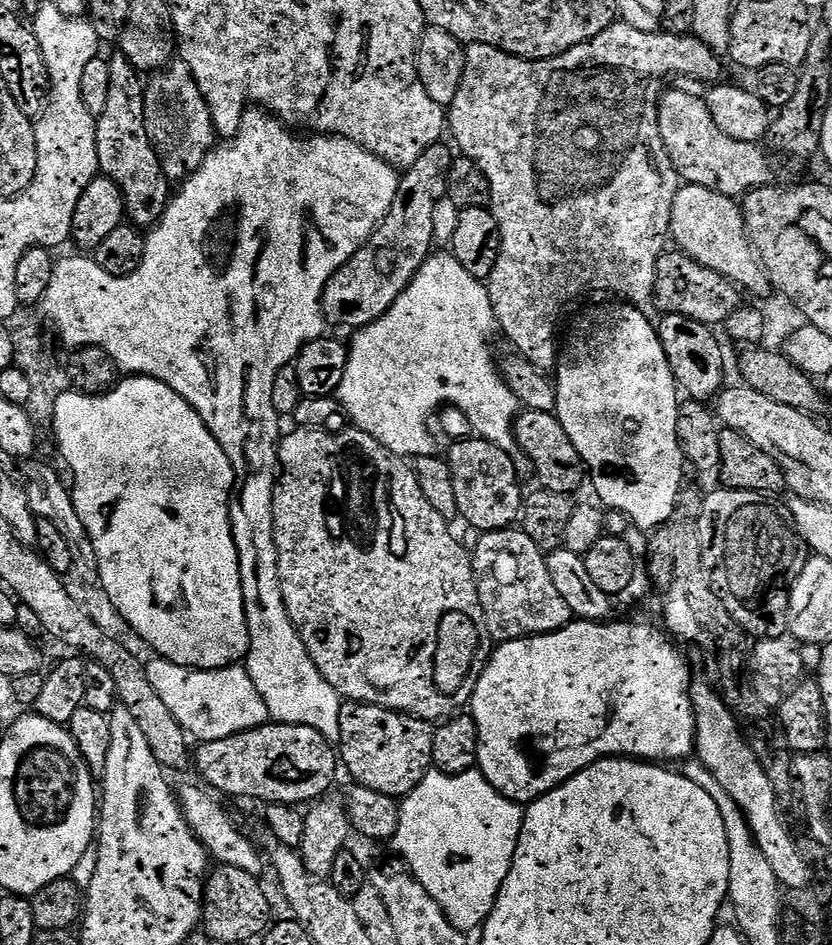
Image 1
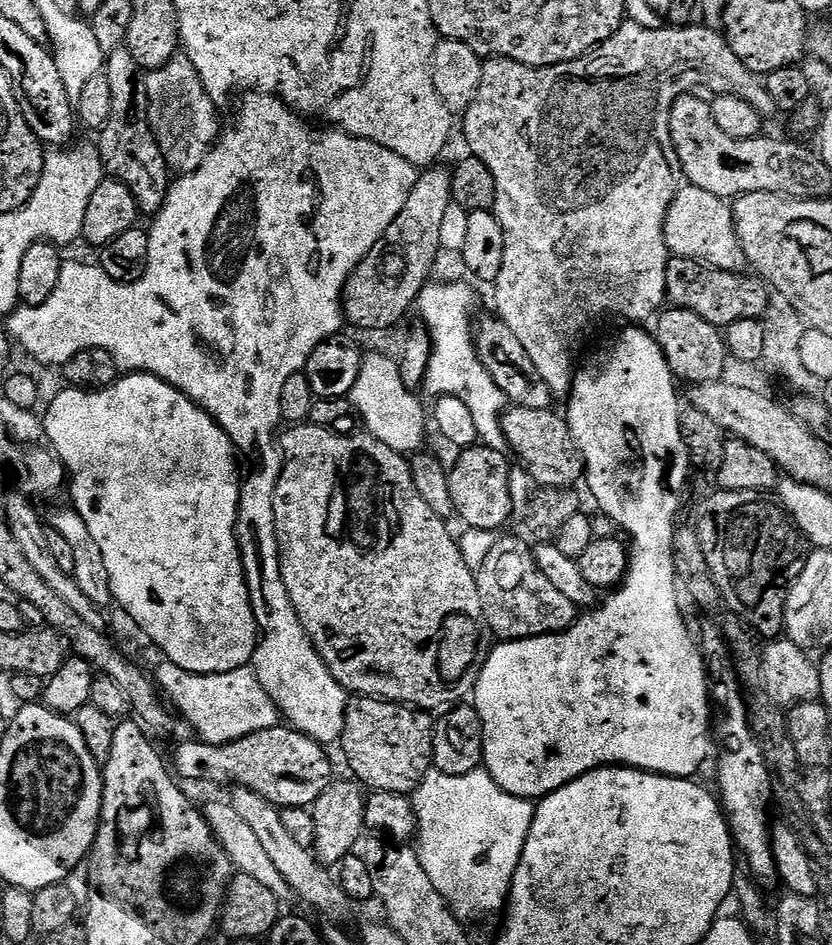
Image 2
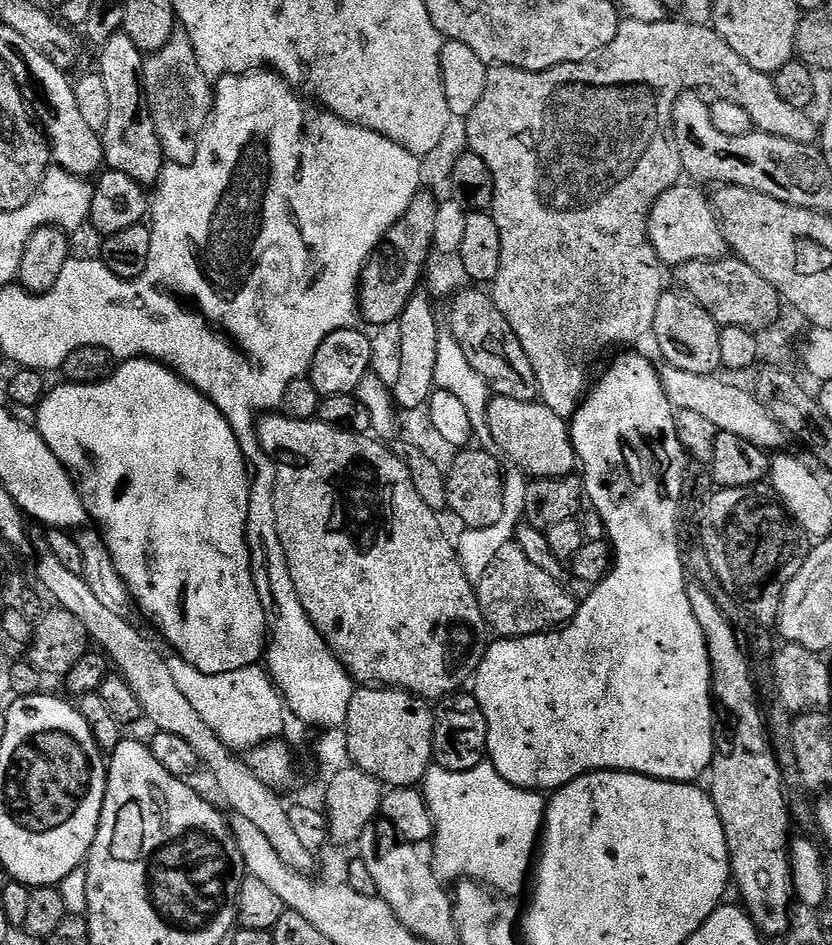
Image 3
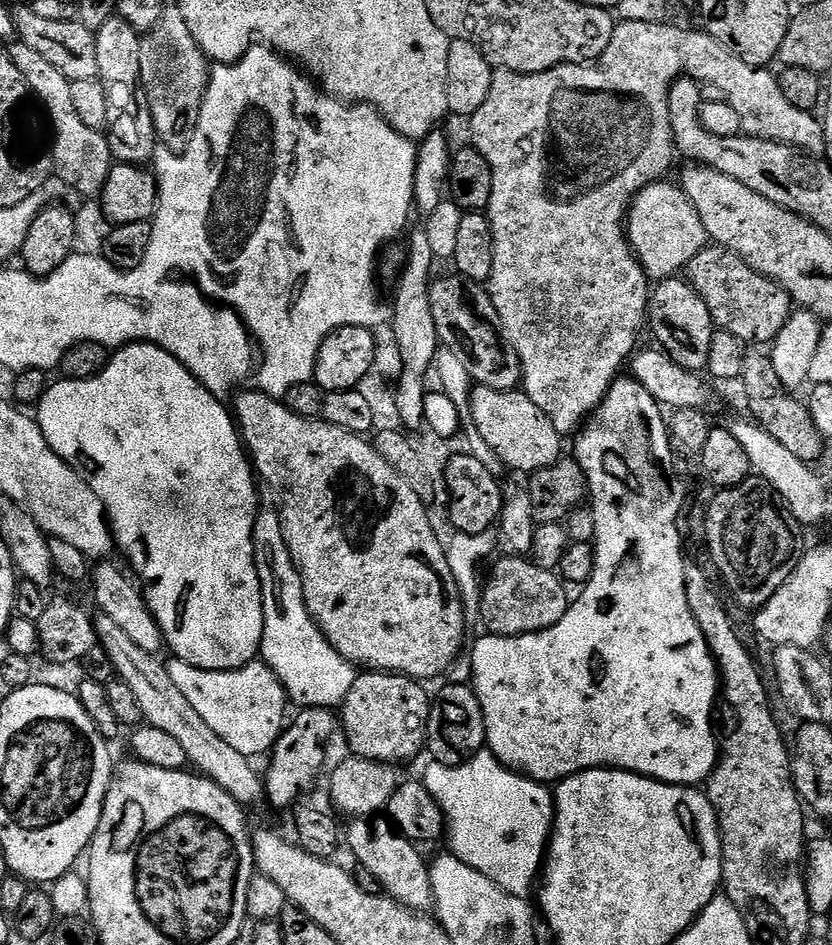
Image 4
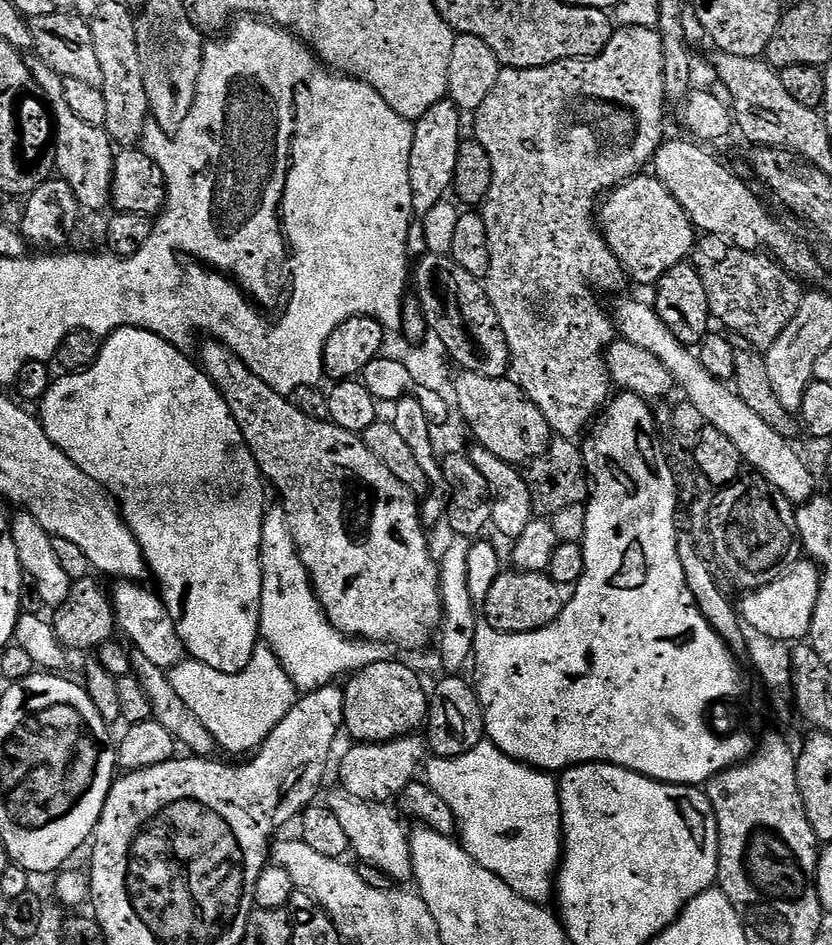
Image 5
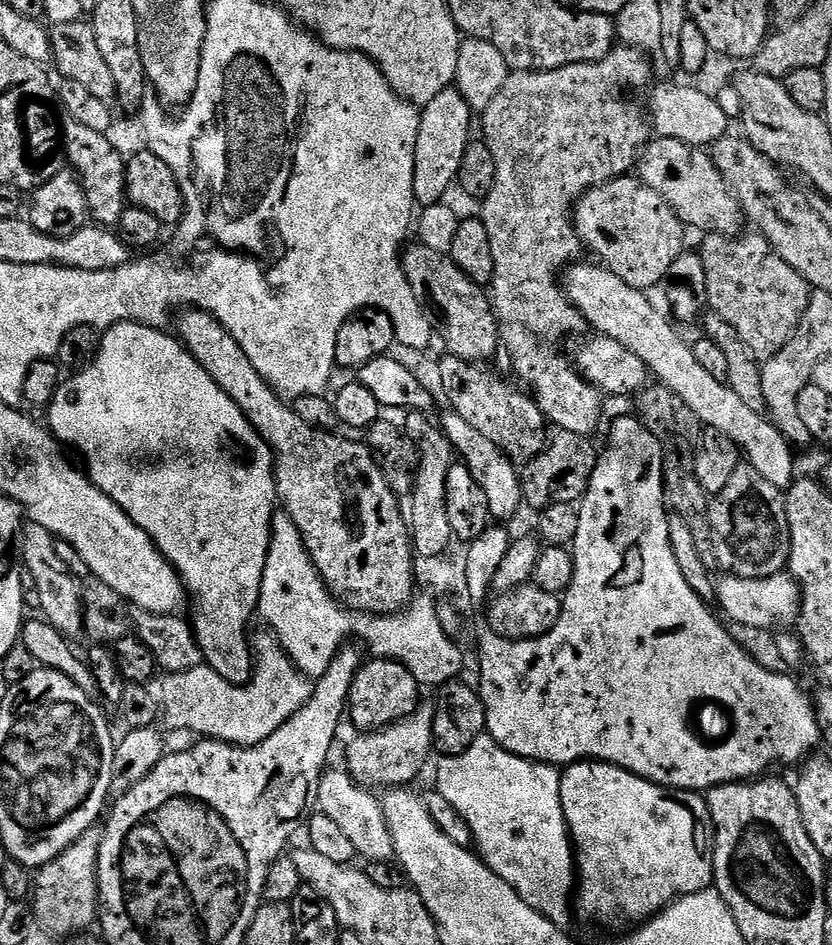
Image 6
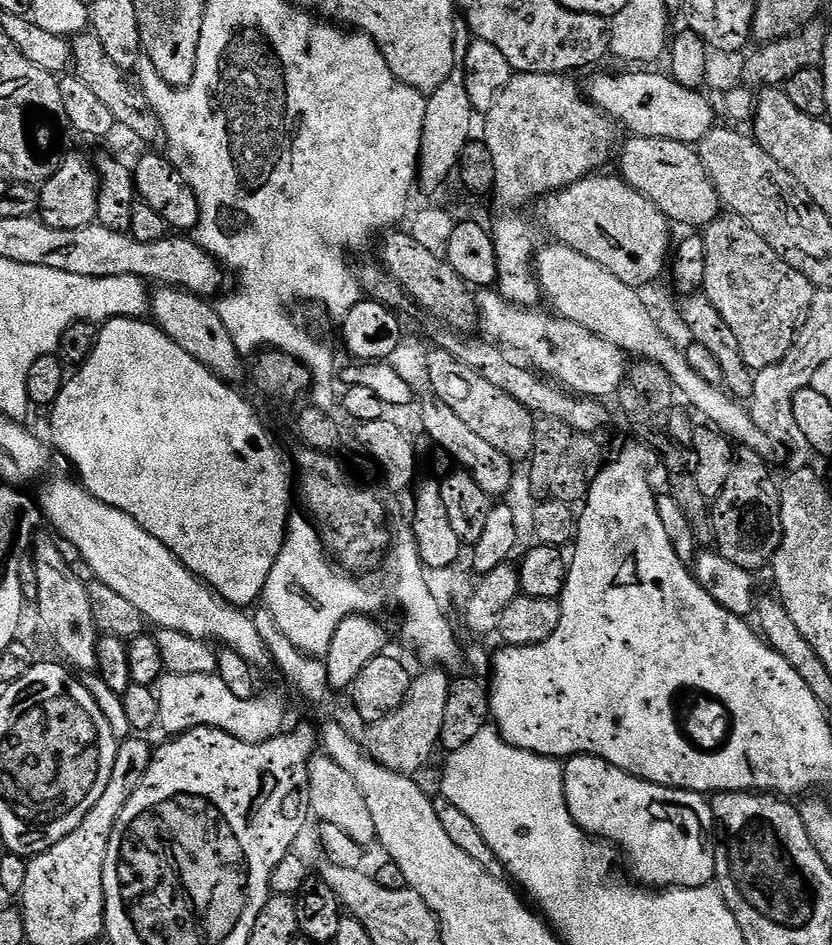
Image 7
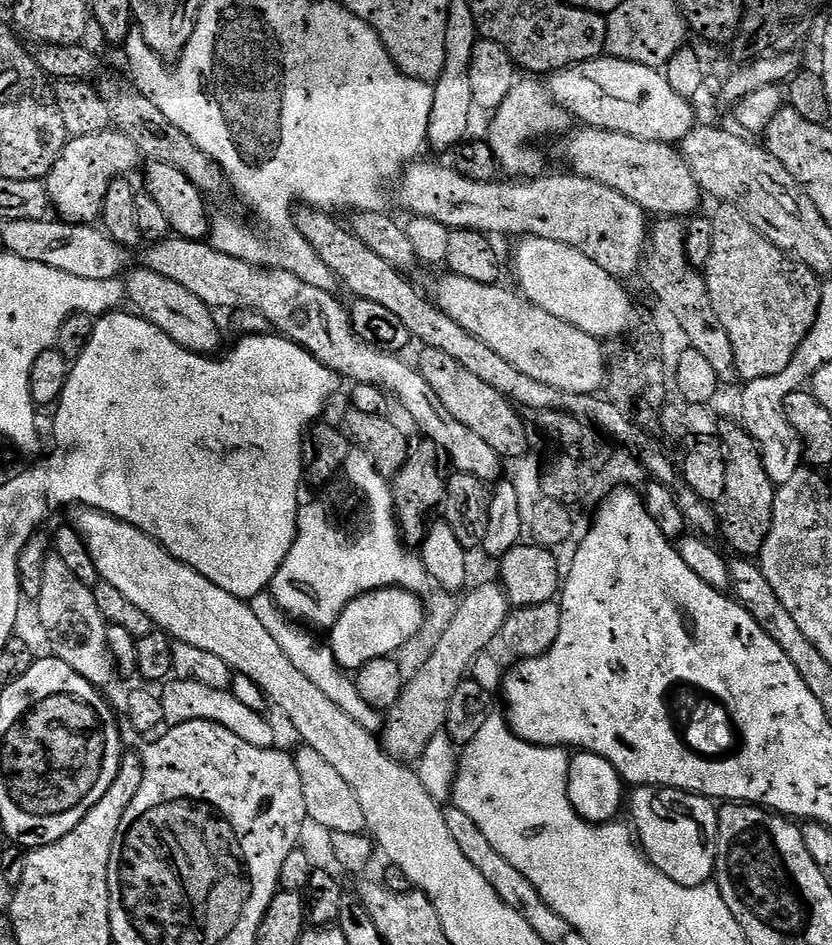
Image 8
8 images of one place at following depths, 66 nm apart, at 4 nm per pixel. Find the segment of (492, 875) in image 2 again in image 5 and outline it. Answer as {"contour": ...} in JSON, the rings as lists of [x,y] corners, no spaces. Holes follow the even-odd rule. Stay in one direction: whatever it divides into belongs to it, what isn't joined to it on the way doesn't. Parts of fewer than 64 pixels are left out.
{"contour":[[[484,738],[480,744],[474,746],[469,753],[462,754],[461,757],[454,758],[432,758],[427,761],[426,772],[428,768],[428,783],[441,798],[444,799],[450,810],[454,810],[454,818],[458,822],[458,840],[459,843],[470,854],[470,858],[474,858],[474,862],[478,862],[478,866],[482,866],[486,870],[490,870],[490,874],[494,874],[498,878],[502,878],[502,882],[506,882],[506,886],[510,886],[510,890],[514,890],[514,894],[518,894],[522,898],[526,898],[530,902],[544,906],[553,899],[554,885],[556,882],[556,873],[560,866],[560,857],[562,855],[562,817],[560,815],[560,785],[555,775],[542,772],[538,768],[530,768],[526,764],[520,764],[517,760],[512,760],[506,754],[502,754],[502,750],[498,750],[498,746],[494,746],[492,741]]]}

